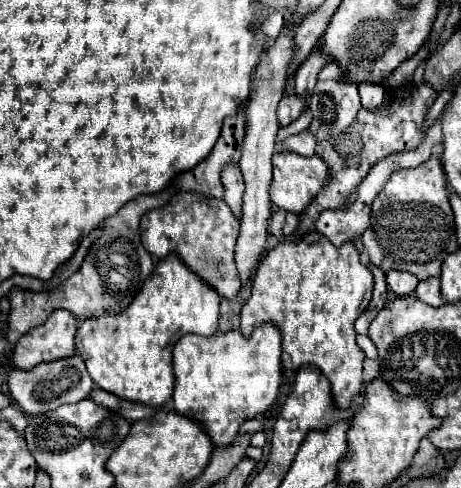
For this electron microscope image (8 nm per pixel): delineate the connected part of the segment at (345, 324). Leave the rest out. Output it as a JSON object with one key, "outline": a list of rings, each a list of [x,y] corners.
{"outline":[[[318,231],[278,243],[260,261],[252,295],[242,307],[240,331],[248,337],[258,323],[270,321],[282,331],[282,367],[288,375],[300,365],[318,367],[332,383],[338,407],[348,407],[362,389],[364,351],[356,345],[354,321],[368,307],[372,295],[372,271],[362,265],[352,241],[334,247]]]}

